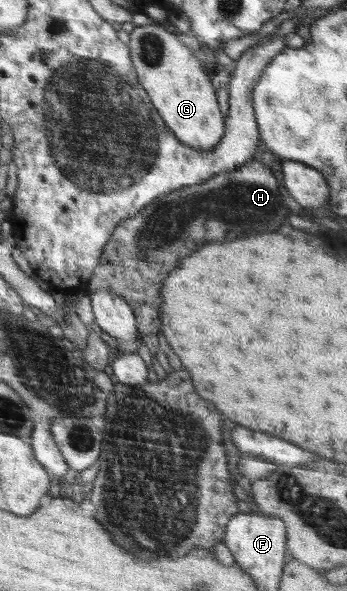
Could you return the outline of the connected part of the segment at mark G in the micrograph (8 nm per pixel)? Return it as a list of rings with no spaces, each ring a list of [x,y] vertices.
[[[156,24],[135,27],[130,35],[133,65],[165,125],[190,149],[212,153],[224,139],[226,123],[201,61],[191,55],[175,34]]]

